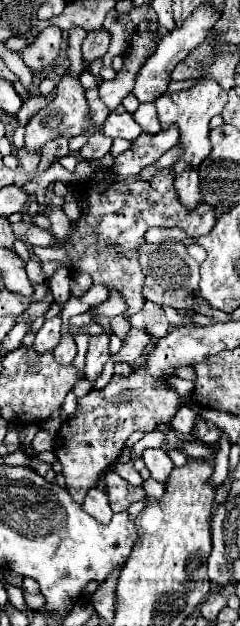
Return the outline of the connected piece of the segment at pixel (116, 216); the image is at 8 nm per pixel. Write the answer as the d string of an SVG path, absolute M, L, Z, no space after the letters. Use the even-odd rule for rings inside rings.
M99 168L89 180L71 186L77 198L87 200L87 210L81 210L75 226L71 226L63 246L67 250L69 272L85 272L93 278L93 284L103 284L107 290L117 290L127 310L123 318L137 314L145 298L141 294L145 274L139 264L139 248L145 244L145 232L153 226L159 228L183 228L189 238L199 238L215 226L215 208L207 202L199 202L195 210L187 210L179 202L179 194L173 188L173 174L169 168L157 170L147 182L133 178L119 178L113 168ZM125 280L125 282L123 282Z

